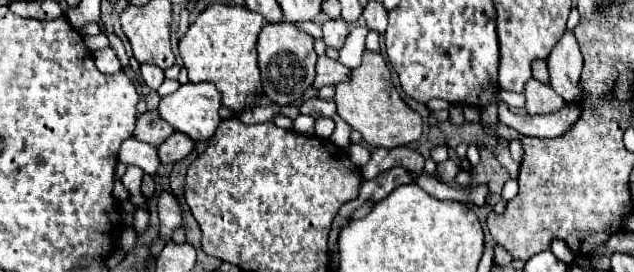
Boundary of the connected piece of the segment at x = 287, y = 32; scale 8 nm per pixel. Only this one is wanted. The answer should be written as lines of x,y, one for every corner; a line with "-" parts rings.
280,21
280,23
266,23
258,35
258,65
262,73
262,87
268,99
280,107
294,103
304,95
308,87
314,83
314,67
316,67
316,53
314,53
314,37
302,31
296,23

